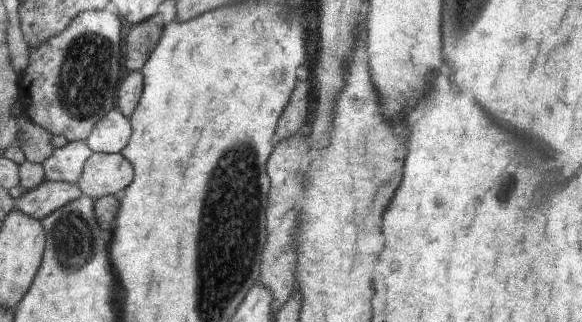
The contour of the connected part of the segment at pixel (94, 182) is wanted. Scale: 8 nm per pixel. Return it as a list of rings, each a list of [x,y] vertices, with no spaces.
[[[93,152],[90,159],[87,160],[82,177],[77,181],[77,184],[83,195],[92,200],[104,196],[114,196],[116,193],[124,191],[132,183],[132,177],[134,177],[132,169],[134,169],[134,166],[121,153]]]

